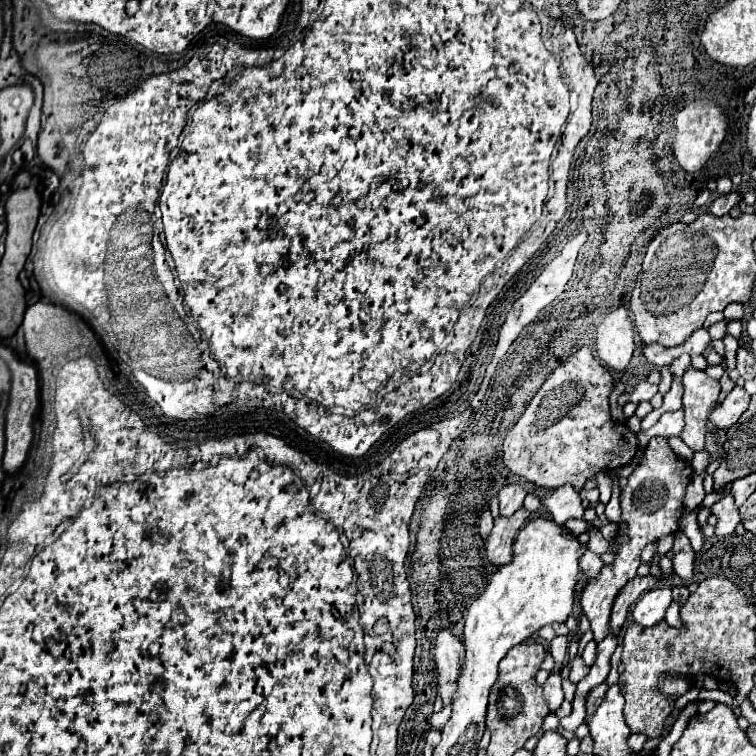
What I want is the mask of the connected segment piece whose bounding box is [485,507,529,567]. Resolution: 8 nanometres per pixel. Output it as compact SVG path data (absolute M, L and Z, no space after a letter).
M519 509L517 513L513 513L511 517L499 517L495 519L495 527L493 533L489 537L489 541L485 543L487 549L487 557L493 565L507 565L513 559L513 541L517 531L527 523L529 519L529 511L527 509Z

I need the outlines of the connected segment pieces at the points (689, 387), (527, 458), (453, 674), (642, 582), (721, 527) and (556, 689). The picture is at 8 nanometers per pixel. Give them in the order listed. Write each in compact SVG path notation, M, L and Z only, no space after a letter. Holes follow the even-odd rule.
M689 367L683 373L683 411L685 411L685 431L681 439L693 449L703 451L707 439L707 419L719 401L719 381L711 379L705 371Z
M583 347L573 353L545 381L545 385L533 397L533 401L529 403L521 419L515 423L515 427L509 431L509 435L505 433L503 461L509 471L545 489L557 489L565 483L571 483L577 491L581 491L583 483L593 477L597 469L613 469L627 465L635 455L637 437L629 431L625 423L619 425L612 419L609 409L611 389L613 377L609 369L595 357L591 347ZM557 385L581 385L581 397L577 397L577 405L569 405L569 413L553 413L555 423L545 421L545 425L541 425L541 421L537 421L537 409L541 409L541 405L545 409L545 403L541 401L545 401L545 397L549 397L549 393L553 393Z
M443 629L433 647L433 657L437 659L439 669L439 693L443 697L443 705L451 705L453 695L457 693L457 677L461 673L461 661L465 659L463 643L447 629Z
M633 577L631 581L627 581L625 589L621 589L621 593L615 597L613 601L613 609L611 609L611 619L609 619L609 629L613 635L617 635L621 631L621 625L631 609L631 605L639 599L641 593L653 589L653 585L657 583L657 579L649 579L647 577Z
M723 495L713 507L711 511L719 517L719 523L715 527L715 535L723 537L723 535L731 535L739 523L739 509L733 501L733 495Z
M549 675L549 679L543 685L545 701L549 703L549 709L555 711L563 703L563 689L561 689L561 675Z

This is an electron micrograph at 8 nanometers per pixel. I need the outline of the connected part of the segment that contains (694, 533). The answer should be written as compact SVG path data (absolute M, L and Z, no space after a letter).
M698 508L691 511L691 513L685 512L684 514L687 515L682 515L679 519L680 531L689 537L691 546L696 553L701 551L704 541L702 533L697 525L697 512L700 510L701 509Z

